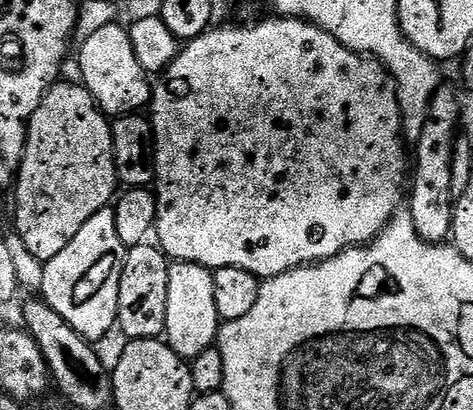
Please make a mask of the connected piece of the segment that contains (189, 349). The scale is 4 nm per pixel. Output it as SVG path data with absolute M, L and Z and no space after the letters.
M176 262L168 269L164 336L166 337L167 347L181 361L195 361L196 357L202 355L203 352L209 351L217 343L218 320L210 307L209 297L206 295L209 284L209 269L201 268L198 264Z

